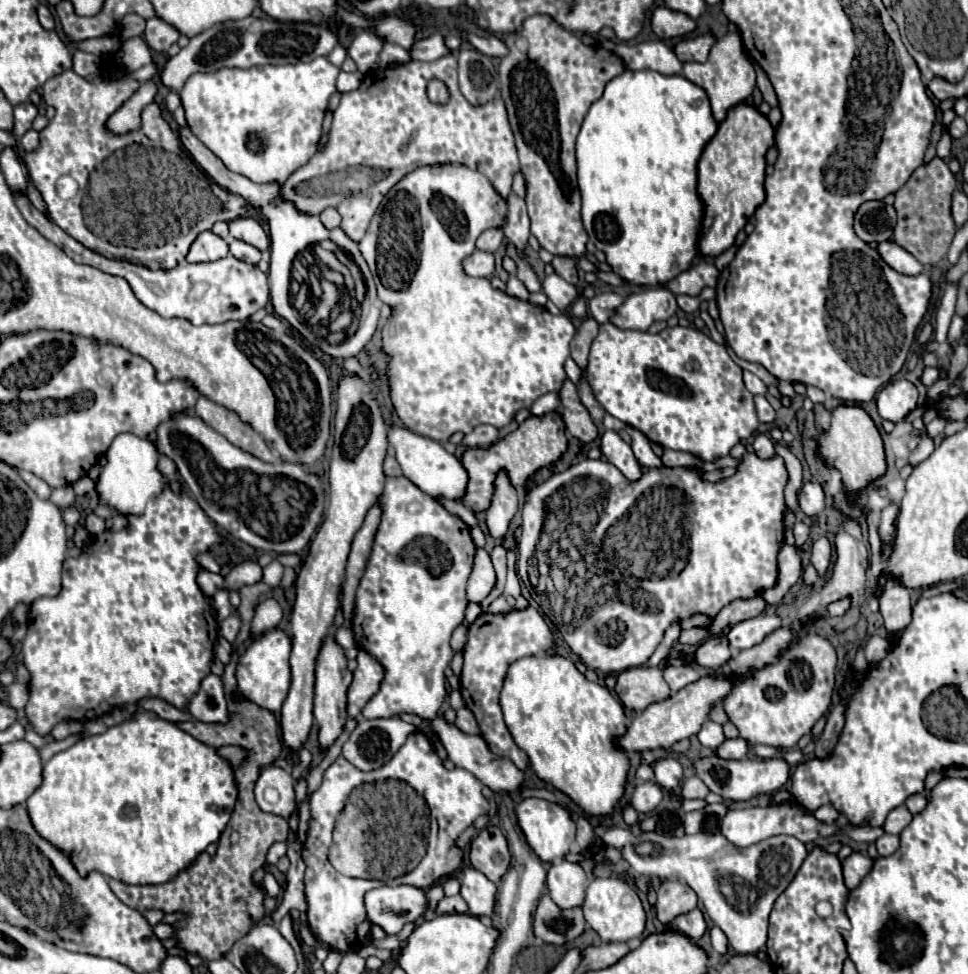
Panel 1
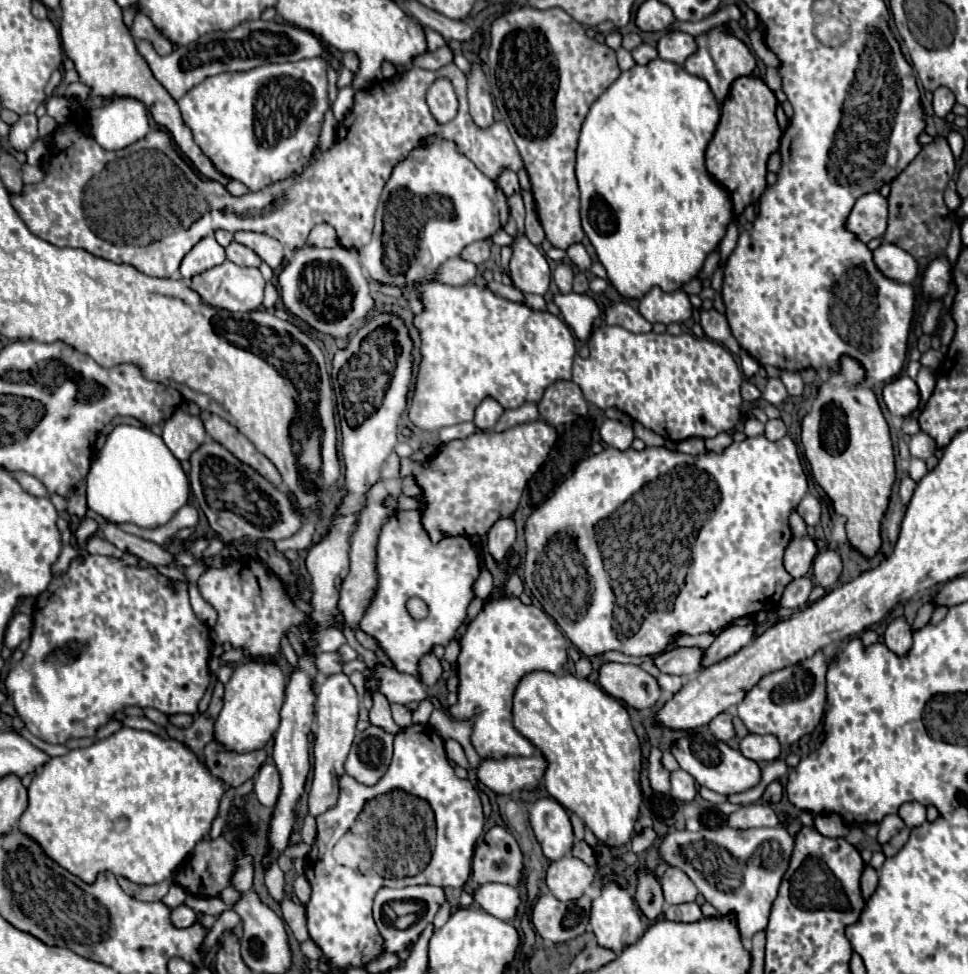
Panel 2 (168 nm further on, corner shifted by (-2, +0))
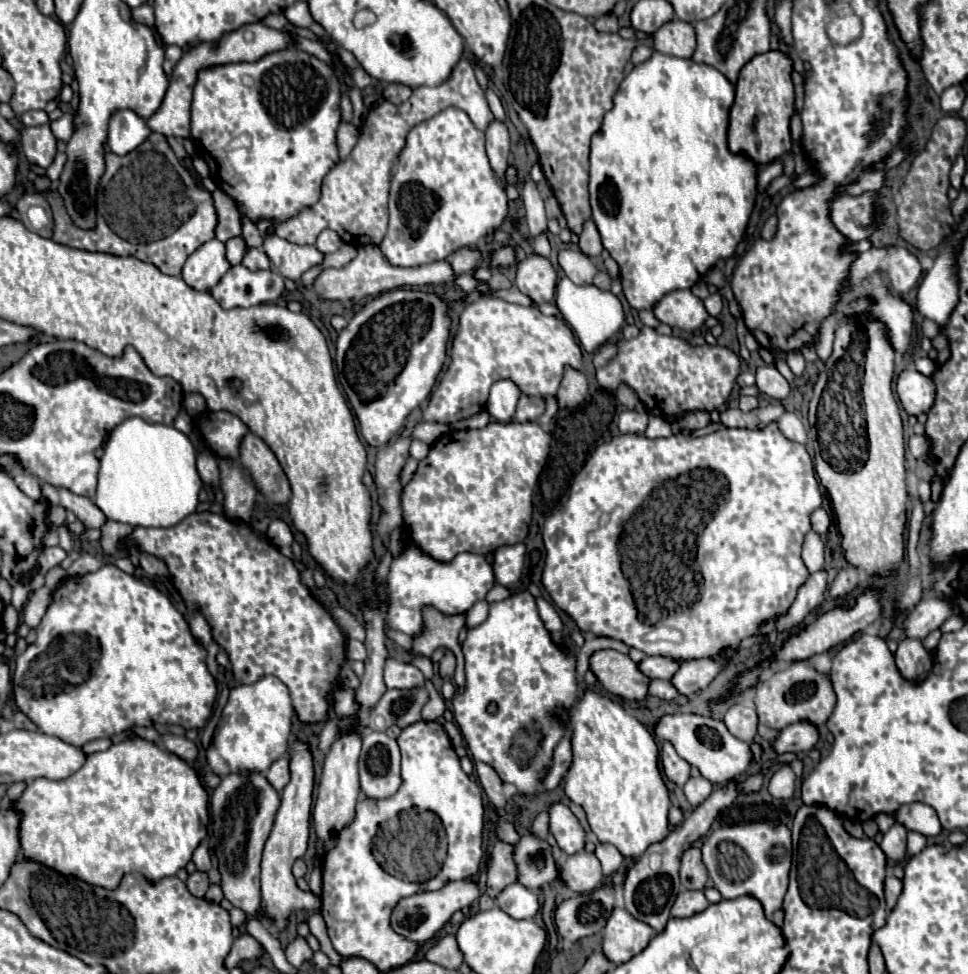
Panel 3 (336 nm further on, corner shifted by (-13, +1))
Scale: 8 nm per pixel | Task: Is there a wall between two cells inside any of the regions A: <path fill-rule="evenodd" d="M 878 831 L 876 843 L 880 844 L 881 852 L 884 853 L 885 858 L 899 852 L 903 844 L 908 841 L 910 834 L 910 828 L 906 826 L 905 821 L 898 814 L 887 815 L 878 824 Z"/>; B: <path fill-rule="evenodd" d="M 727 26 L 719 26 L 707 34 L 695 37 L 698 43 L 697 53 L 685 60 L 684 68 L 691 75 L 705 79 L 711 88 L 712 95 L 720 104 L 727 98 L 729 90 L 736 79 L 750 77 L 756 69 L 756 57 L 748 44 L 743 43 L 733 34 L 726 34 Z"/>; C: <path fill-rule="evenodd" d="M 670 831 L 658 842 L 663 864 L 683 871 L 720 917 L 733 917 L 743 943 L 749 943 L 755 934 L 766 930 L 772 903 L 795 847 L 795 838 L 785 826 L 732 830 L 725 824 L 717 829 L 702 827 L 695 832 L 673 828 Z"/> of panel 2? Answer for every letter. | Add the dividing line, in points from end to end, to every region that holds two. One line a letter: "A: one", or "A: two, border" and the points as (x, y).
A: two, border (905, 825), (897, 834), (894, 834), (880, 845)
B: one
C: one

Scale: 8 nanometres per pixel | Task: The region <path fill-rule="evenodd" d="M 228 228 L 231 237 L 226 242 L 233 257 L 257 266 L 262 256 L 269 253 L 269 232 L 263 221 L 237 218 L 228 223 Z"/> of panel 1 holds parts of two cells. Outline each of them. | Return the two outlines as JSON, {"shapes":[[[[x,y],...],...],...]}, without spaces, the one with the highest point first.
{"shapes":[[[[237,218],[228,223],[230,236],[253,247],[259,249],[264,254],[269,253],[270,239],[267,227],[261,220],[245,218]]],[[[230,237],[226,239],[226,242],[228,243],[229,254],[240,259],[240,261],[257,266],[262,256],[264,256],[262,251],[253,247],[253,245],[249,245],[249,243],[245,243],[245,241]]]]}

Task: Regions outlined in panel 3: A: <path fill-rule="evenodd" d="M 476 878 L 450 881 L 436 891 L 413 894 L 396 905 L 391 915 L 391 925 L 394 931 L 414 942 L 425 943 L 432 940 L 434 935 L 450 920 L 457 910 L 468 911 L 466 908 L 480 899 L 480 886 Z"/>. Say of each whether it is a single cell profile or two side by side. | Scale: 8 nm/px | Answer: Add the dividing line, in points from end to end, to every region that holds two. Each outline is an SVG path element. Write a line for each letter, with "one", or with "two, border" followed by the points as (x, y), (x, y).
A: one

